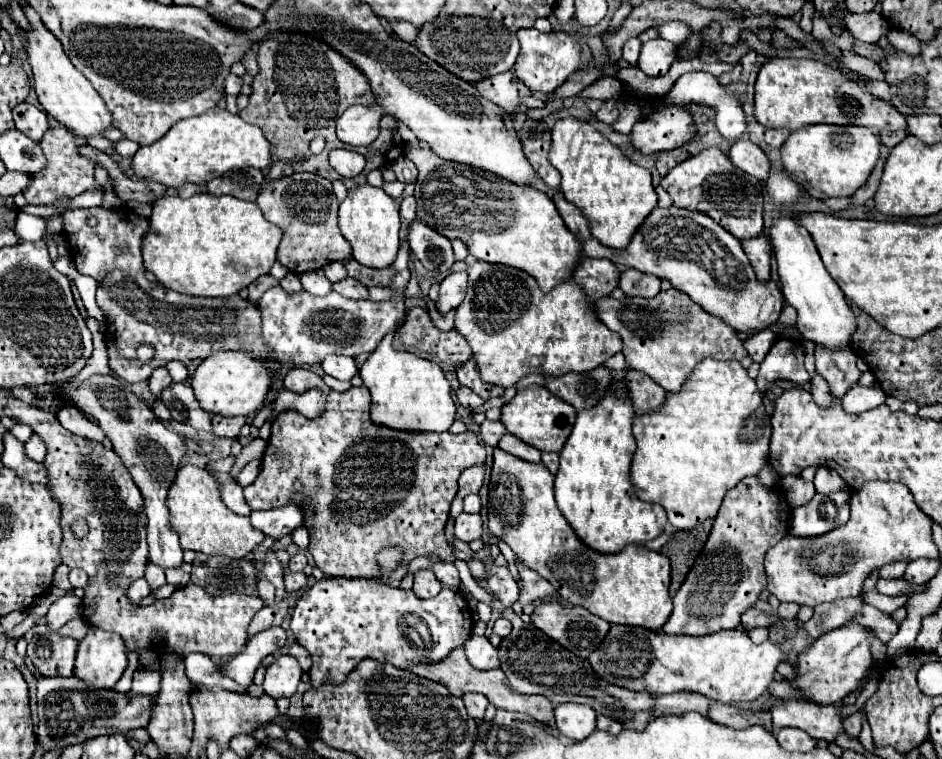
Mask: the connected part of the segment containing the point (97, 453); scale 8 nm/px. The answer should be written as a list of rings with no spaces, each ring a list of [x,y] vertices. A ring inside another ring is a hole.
[[[10,390],[6,392],[4,414],[18,424],[30,426],[46,444],[44,466],[48,472],[48,490],[62,508],[60,556],[66,566],[82,568],[88,574],[88,586],[84,588],[84,618],[92,622],[92,626],[120,634],[128,650],[148,648],[150,636],[156,630],[164,636],[164,646],[176,650],[180,656],[190,652],[220,656],[242,650],[248,638],[248,626],[254,614],[264,606],[262,598],[256,594],[212,596],[204,588],[188,584],[175,590],[169,598],[156,600],[144,608],[128,602],[126,588],[130,582],[144,576],[148,562],[146,514],[144,498],[114,450],[68,432],[54,412],[26,404],[14,398]],[[78,516],[90,526],[90,532],[84,538],[74,538],[70,532],[70,524]]]

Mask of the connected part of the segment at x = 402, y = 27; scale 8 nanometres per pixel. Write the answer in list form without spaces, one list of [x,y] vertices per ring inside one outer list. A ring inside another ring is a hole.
[[[392,22],[392,30],[394,30],[394,34],[400,38],[400,40],[404,40],[404,42],[410,42],[410,44],[414,44],[416,42],[416,38],[418,38],[418,30],[416,30],[416,26],[412,26],[410,22]]]

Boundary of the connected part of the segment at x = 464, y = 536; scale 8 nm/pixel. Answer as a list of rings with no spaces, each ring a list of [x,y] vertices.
[[[462,512],[456,518],[454,534],[456,534],[458,540],[464,540],[464,542],[472,542],[472,540],[480,538],[482,536],[482,520],[480,520],[480,514]]]

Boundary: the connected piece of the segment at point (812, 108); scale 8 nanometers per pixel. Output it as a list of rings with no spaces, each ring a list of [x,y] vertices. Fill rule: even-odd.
[[[774,58],[766,62],[756,78],[756,96],[754,96],[754,116],[766,128],[788,128],[798,130],[808,124],[856,124],[870,126],[874,130],[904,130],[906,118],[886,100],[876,98],[864,88],[864,84],[848,78],[848,74],[836,66],[826,64],[814,58]]]

